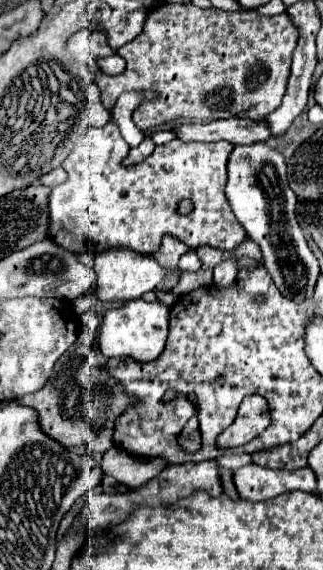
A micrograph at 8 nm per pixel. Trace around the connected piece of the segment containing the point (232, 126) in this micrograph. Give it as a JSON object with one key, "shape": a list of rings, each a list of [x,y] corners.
{"shape":[[[228,118],[228,120],[214,120],[204,124],[182,124],[174,128],[174,132],[178,134],[178,138],[186,142],[228,140],[232,144],[254,144],[254,142],[268,140],[272,136],[266,120],[250,120],[250,118]]]}

